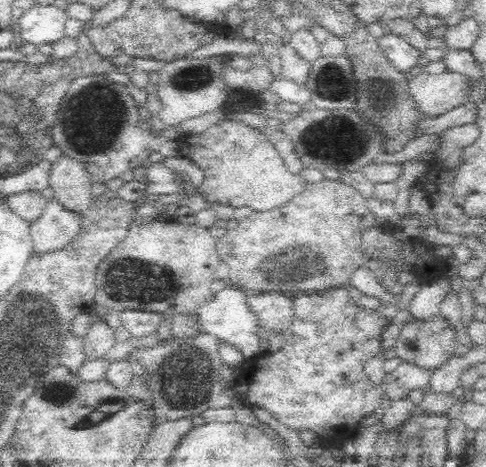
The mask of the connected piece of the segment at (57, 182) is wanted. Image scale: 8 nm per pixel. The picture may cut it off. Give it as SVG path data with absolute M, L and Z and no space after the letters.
M62 155L51 163L48 182L55 193L54 200L69 212L83 216L95 202L91 193L92 183L85 166L73 158Z

